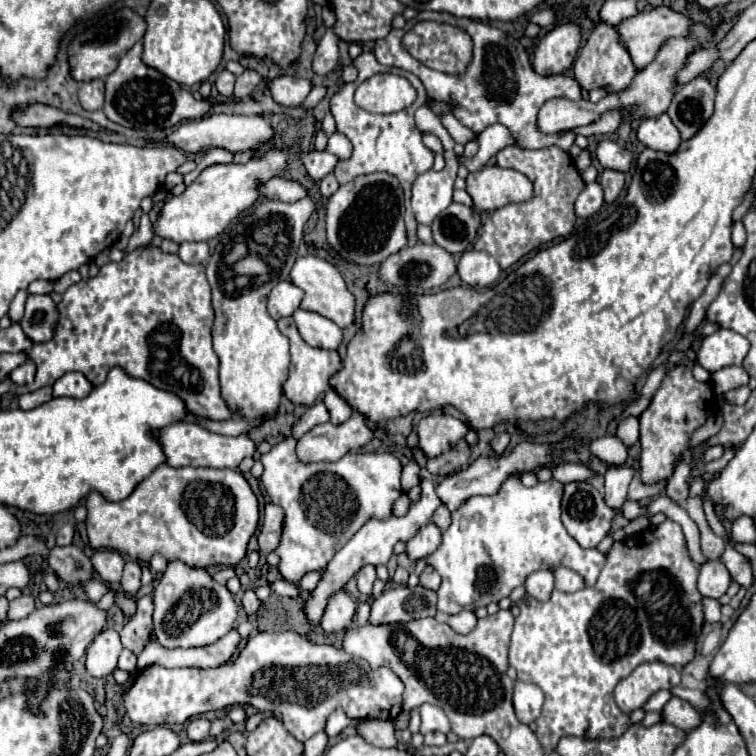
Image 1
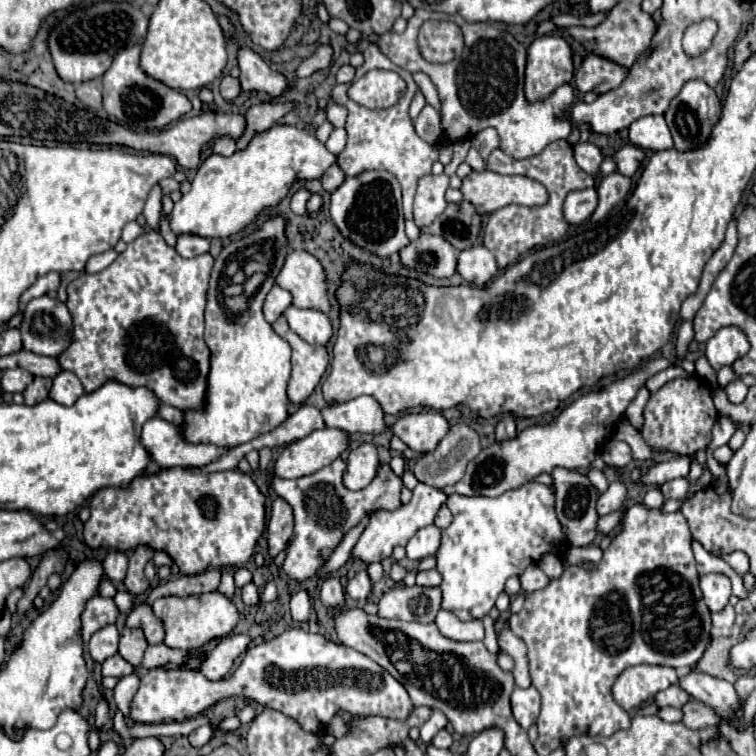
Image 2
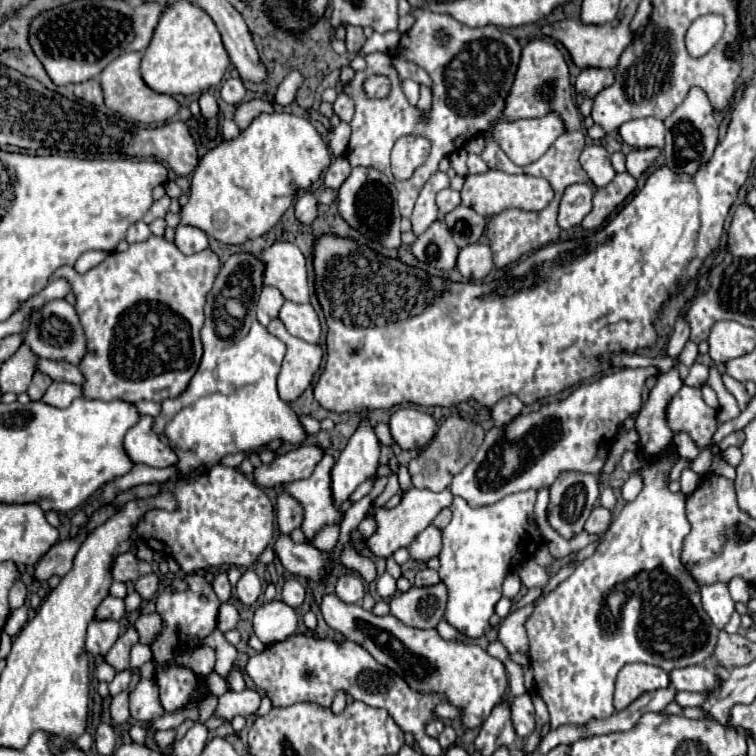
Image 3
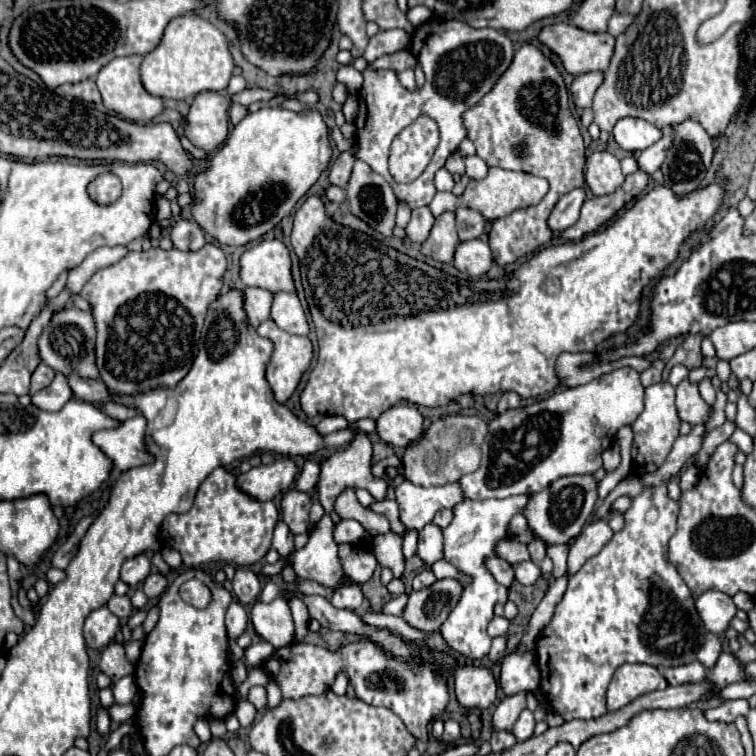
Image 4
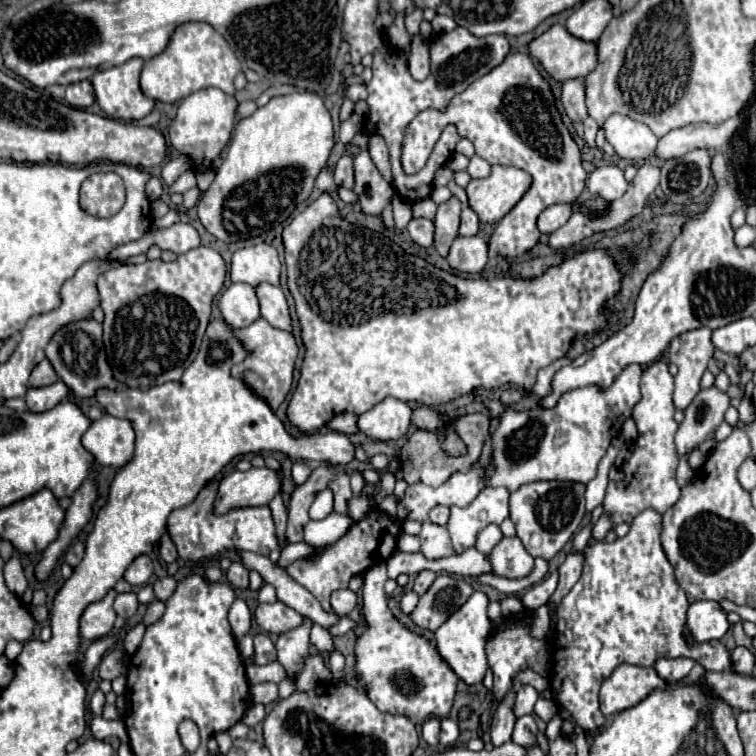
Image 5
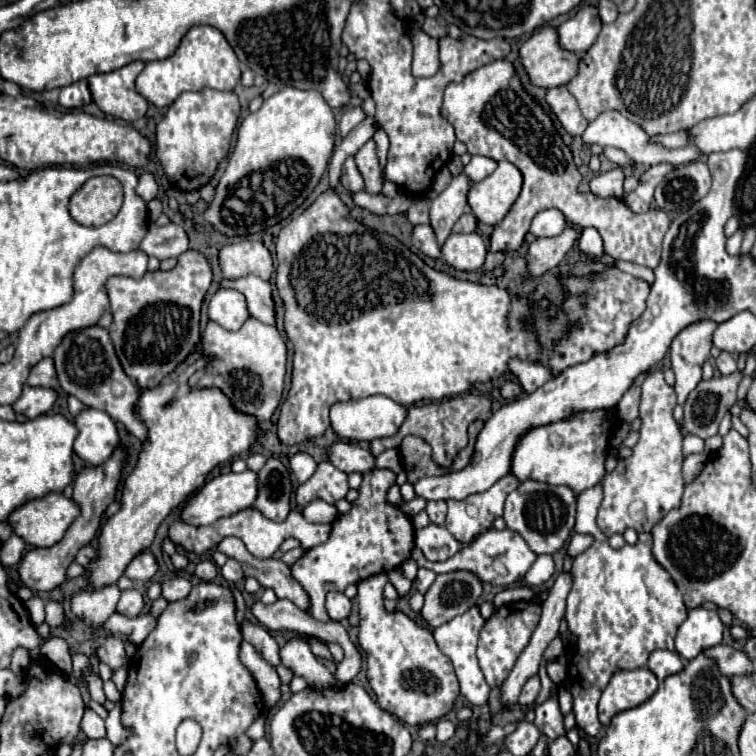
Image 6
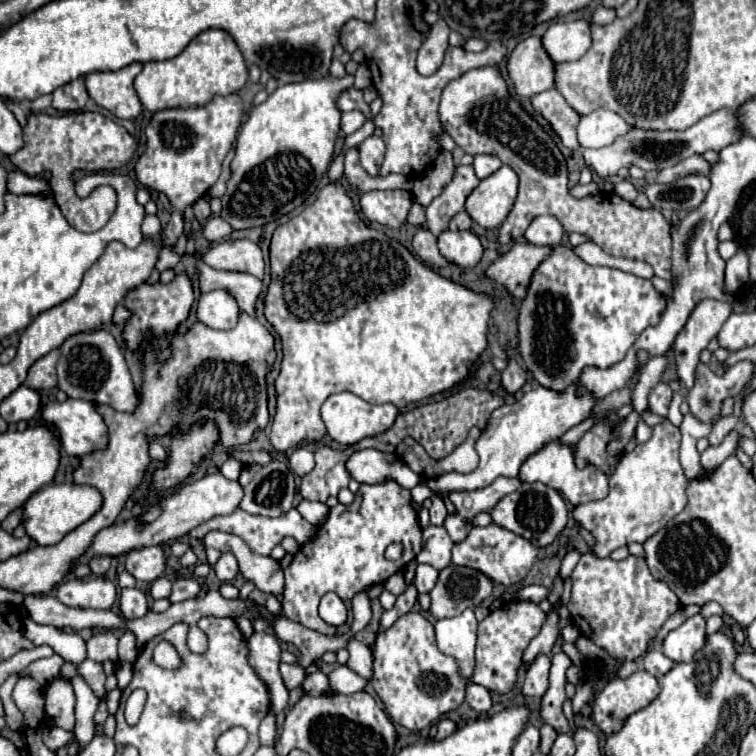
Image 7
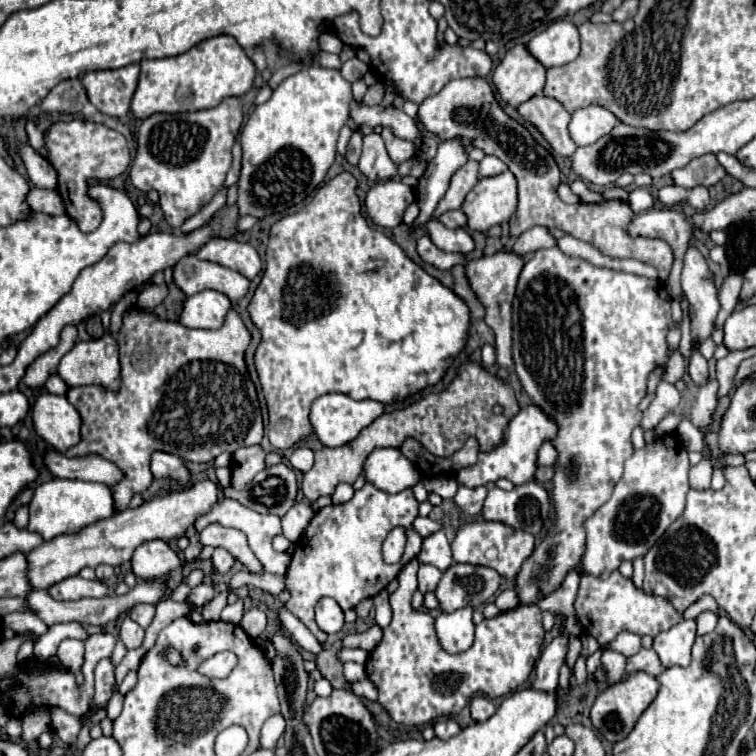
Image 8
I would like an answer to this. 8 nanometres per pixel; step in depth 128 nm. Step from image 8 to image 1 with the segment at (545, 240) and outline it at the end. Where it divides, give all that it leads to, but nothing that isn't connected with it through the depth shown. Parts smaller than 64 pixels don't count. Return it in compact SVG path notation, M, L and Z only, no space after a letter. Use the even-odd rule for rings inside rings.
M598 182L586 184L586 188L580 192L580 196L574 202L574 212L578 218L586 218L592 216L600 210L600 206L604 204L604 194L602 194L602 186Z

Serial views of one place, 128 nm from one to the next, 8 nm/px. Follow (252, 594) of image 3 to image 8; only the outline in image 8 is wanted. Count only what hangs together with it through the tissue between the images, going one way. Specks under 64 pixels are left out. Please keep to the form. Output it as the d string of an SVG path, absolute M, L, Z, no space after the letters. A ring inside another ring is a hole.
M214 548L214 554L212 554L212 564L218 572L222 574L228 574L232 564L234 564L234 558L230 556L230 552L226 552L224 548Z

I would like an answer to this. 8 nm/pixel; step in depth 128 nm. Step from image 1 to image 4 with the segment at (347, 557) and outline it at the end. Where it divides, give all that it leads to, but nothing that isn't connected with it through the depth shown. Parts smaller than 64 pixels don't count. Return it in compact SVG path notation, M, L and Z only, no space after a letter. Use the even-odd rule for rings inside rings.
M404 480L396 488L396 502L400 506L400 520L406 530L422 530L432 522L434 514L442 508L454 508L464 500L460 482L420 488Z

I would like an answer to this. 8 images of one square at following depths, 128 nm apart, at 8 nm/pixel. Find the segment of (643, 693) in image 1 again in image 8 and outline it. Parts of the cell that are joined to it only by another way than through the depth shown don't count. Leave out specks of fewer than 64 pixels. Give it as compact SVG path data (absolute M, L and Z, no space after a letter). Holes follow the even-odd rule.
M636 672L632 676L628 676L624 682L618 682L610 688L606 688L602 694L598 694L592 710L590 710L590 720L592 726L600 732L600 736L604 740L608 740L610 744L616 744L620 740L624 740L632 728L636 726L638 718L642 716L642 712L652 704L652 700L658 694L658 680L646 672Z

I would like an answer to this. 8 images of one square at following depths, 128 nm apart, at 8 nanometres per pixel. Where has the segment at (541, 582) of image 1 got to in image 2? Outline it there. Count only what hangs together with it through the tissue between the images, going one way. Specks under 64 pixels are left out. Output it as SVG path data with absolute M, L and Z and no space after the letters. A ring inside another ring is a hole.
M530 564L530 568L526 568L520 574L520 582L522 582L522 590L530 594L530 592L546 588L546 584L550 582L550 578L540 570L538 564Z

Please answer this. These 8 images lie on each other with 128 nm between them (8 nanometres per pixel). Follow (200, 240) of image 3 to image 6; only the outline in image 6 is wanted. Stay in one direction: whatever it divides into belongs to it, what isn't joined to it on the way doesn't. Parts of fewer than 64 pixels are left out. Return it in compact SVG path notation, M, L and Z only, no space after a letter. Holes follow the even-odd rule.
M150 224L146 238L140 244L140 250L148 256L156 256L158 260L178 258L188 250L188 236L186 230L178 224L168 226L154 226Z

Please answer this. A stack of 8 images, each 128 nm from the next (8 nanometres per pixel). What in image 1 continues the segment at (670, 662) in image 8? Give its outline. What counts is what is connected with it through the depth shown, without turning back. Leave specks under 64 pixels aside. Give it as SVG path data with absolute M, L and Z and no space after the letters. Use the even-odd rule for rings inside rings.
M710 560L700 568L698 576L698 590L704 598L714 598L718 600L720 596L726 594L732 578L726 566L720 560Z

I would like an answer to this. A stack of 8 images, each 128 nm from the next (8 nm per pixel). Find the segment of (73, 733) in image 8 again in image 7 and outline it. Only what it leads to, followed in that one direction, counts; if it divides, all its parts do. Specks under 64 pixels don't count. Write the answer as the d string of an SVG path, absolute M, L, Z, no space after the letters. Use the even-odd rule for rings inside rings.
M52 682L46 686L46 716L52 722L52 726L72 730L74 704L76 696L70 682Z

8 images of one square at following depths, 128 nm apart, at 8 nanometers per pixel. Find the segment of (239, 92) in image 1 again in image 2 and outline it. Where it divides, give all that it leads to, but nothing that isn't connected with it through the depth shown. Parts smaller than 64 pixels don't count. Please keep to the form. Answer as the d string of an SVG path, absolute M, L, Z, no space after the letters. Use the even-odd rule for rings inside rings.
M238 48L236 50L238 56L238 68L240 68L240 84L244 92L250 90L262 90L270 96L280 96L282 92L286 92L288 84L286 78L272 70L262 56L258 56L252 48Z

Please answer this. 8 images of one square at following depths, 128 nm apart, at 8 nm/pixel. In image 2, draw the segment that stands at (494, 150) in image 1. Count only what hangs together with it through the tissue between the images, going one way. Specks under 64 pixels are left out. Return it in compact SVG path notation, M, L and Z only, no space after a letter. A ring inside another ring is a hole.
M486 128L486 130L478 132L478 134L474 134L474 136L470 138L470 142L472 142L472 146L480 152L480 156L486 160L486 156L488 156L492 150L498 148L498 134L494 132L494 128Z

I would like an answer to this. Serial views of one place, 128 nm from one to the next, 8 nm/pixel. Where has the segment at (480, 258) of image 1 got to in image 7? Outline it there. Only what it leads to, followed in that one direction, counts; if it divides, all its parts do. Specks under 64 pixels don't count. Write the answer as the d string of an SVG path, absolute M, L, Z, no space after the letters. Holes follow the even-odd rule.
M444 230L438 236L438 248L440 248L442 256L448 262L458 264L462 268L476 266L480 262L480 258L482 258L480 238L470 230L464 230L464 232Z

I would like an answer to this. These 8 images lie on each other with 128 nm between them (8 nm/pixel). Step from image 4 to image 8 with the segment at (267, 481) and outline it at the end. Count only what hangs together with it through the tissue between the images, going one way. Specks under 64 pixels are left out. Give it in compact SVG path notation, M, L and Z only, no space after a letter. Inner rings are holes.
M202 480L202 482L194 482L192 486L184 490L178 490L160 498L152 498L138 508L126 508L122 512L116 512L112 518L98 520L94 524L84 526L80 532L56 536L54 540L44 542L42 546L26 554L26 560L28 560L26 578L32 588L50 588L52 584L64 578L76 576L86 566L90 568L96 568L98 564L122 566L130 562L132 552L142 542L156 540L156 538L170 542L174 538L184 536L186 528L194 524L198 516L206 514L218 502L218 498L220 498L218 486L210 480Z

